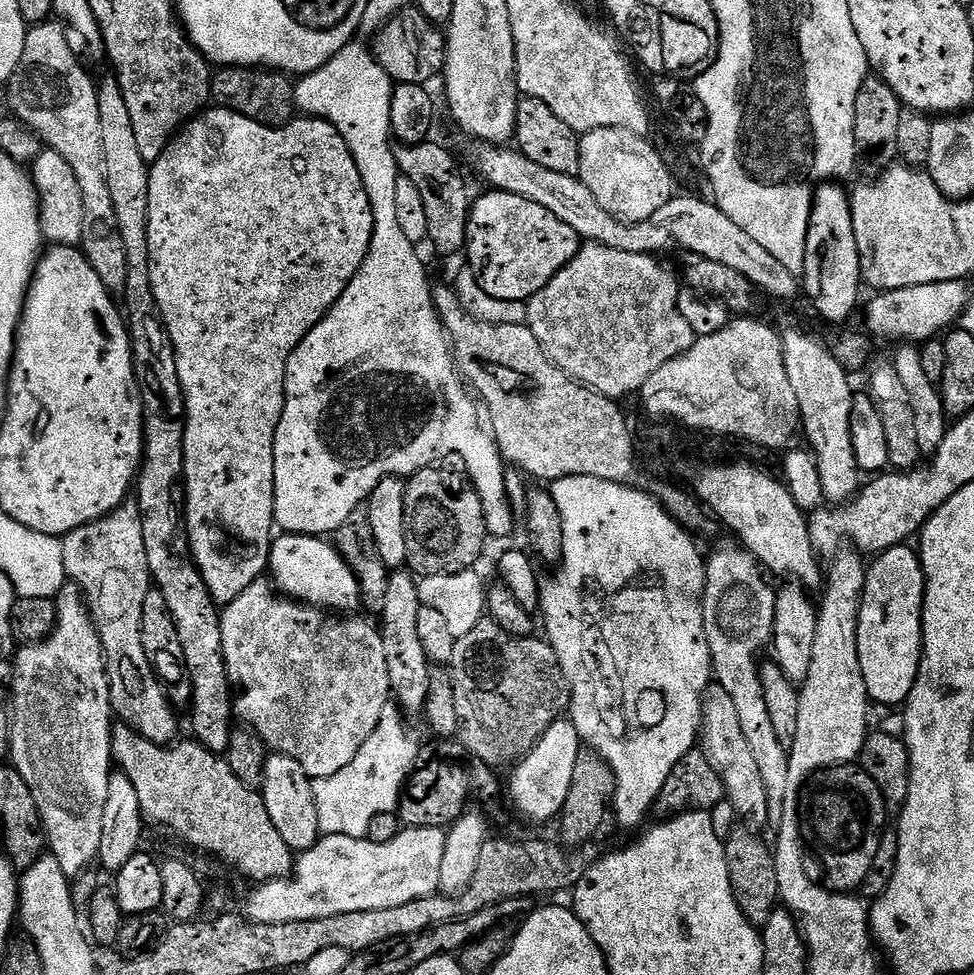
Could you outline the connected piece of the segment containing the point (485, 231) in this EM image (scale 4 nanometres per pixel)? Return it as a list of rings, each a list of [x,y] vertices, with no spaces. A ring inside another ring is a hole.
[[[486,192],[477,200],[475,197],[468,209],[467,267],[472,269],[478,286],[482,286],[490,298],[526,302],[576,257],[582,239],[537,202],[508,192]]]

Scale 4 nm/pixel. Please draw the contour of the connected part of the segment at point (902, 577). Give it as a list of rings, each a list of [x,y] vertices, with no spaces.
[[[899,544],[893,548],[885,548],[875,557],[873,564],[869,563],[864,578],[864,593],[860,599],[860,613],[858,614],[858,630],[856,641],[858,642],[858,662],[862,666],[862,678],[866,682],[869,701],[876,704],[897,704],[903,706],[908,702],[910,690],[914,690],[916,675],[920,669],[920,657],[924,655],[924,635],[922,634],[922,610],[924,609],[924,568],[920,565],[920,553],[915,547],[908,544]]]

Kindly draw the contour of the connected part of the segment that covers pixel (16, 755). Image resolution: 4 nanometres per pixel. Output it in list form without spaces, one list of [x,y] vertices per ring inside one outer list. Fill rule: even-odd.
[[[68,582],[54,597],[54,627],[52,633],[42,642],[25,644],[15,653],[10,664],[10,764],[22,774],[26,786],[30,786],[30,794],[34,794],[34,802],[38,806],[40,821],[44,824],[46,848],[51,856],[62,866],[62,874],[69,878],[79,878],[89,871],[97,861],[102,846],[102,810],[106,810],[106,794],[110,790],[110,778],[114,771],[112,759],[112,730],[114,713],[112,699],[108,693],[108,673],[104,666],[104,651],[100,645],[100,636],[92,624],[92,616],[84,597],[75,584]]]

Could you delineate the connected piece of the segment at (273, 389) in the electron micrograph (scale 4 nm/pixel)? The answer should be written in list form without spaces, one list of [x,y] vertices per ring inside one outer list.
[[[212,106],[189,120],[182,131],[172,137],[168,149],[157,160],[151,161],[148,173],[148,273],[150,274],[152,293],[156,299],[157,313],[160,319],[164,321],[164,330],[168,334],[168,341],[172,343],[172,349],[176,355],[178,382],[182,386],[182,394],[184,395],[184,523],[188,530],[188,545],[192,551],[192,558],[196,562],[196,569],[200,571],[202,582],[217,605],[223,606],[234,602],[234,598],[238,598],[242,594],[242,590],[246,590],[250,585],[261,579],[268,568],[268,555],[272,553],[274,517],[276,514],[276,507],[274,506],[274,438],[276,437],[276,427],[282,418],[282,410],[284,409],[284,371],[288,365],[290,354],[302,342],[302,338],[306,338],[306,334],[310,334],[310,330],[331,310],[334,302],[338,302],[338,298],[342,298],[346,286],[350,286],[354,274],[358,274],[358,270],[370,250],[370,238],[373,234],[374,214],[370,206],[370,198],[362,186],[362,174],[358,174],[358,166],[354,162],[342,134],[338,134],[338,130],[334,130],[334,126],[330,126],[330,122],[325,120],[293,118],[280,127],[268,127],[266,124],[252,120],[250,117],[246,117],[230,108]]]

